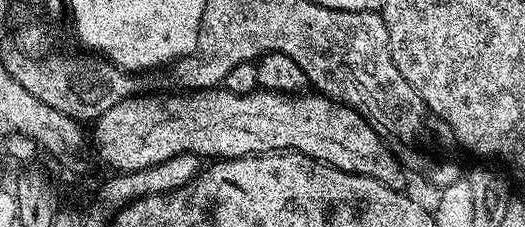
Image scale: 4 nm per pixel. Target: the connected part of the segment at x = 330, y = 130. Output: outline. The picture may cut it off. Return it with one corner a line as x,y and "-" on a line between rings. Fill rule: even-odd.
224,86
216,88
203,88
200,90
189,90
184,93
186,96
145,96
146,94
138,94
127,98
123,102
118,102
116,106
111,106
111,110
107,110
107,114
103,114
96,120
91,128
91,144
97,147
97,156
106,164
107,167
113,168
114,173
135,172
137,170
147,170
147,166
155,166
159,162
167,162
167,158
175,158
175,154
183,154
190,152
202,158
236,158
238,156
247,156
250,154
260,154
263,152
301,152
305,156
310,156
316,160
321,160
325,164
335,166
344,172
350,172
356,176
366,176
367,178
375,178
375,182
379,182
388,188
404,189
405,172
397,155
390,150
388,144
381,139
381,135
376,132
373,127
368,124
362,116
354,108
349,108
345,104
339,103
338,100
332,100
330,96
322,96
320,94
290,94
287,92
267,92
258,90
256,92
248,92
247,94
235,94
229,92

